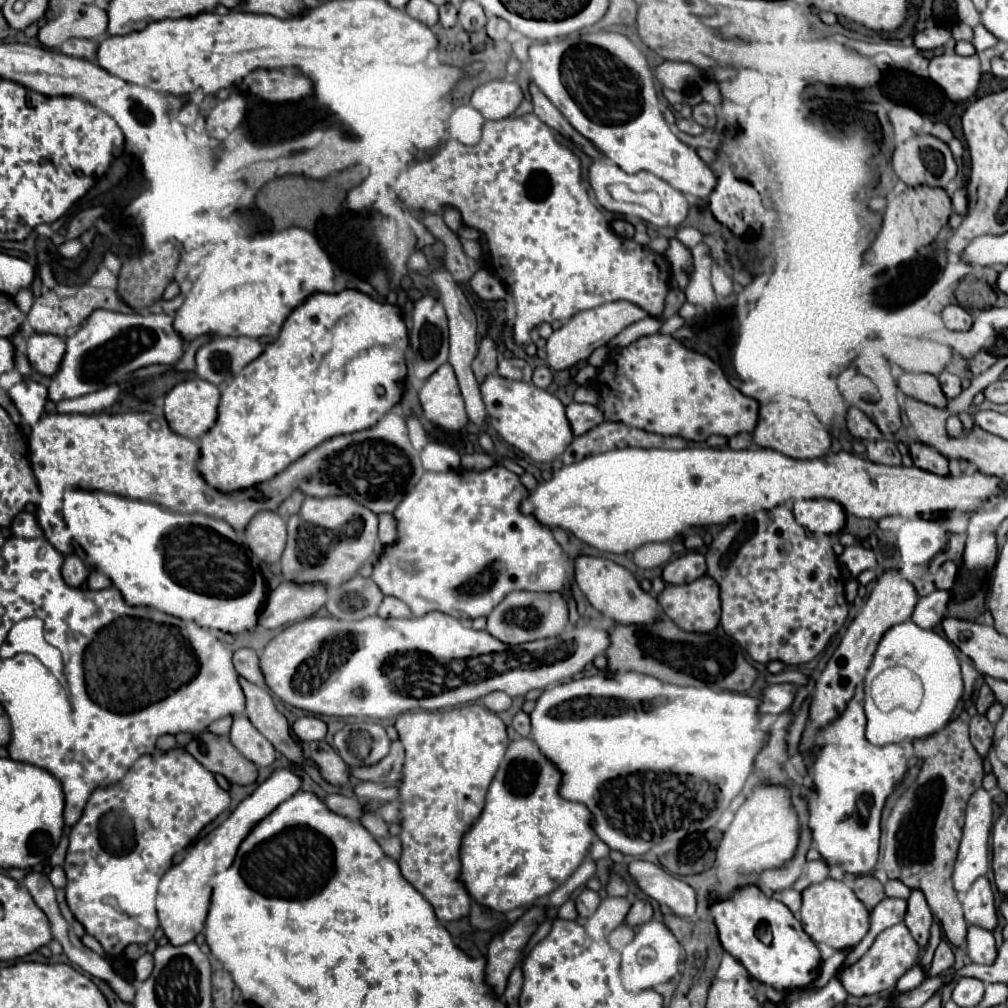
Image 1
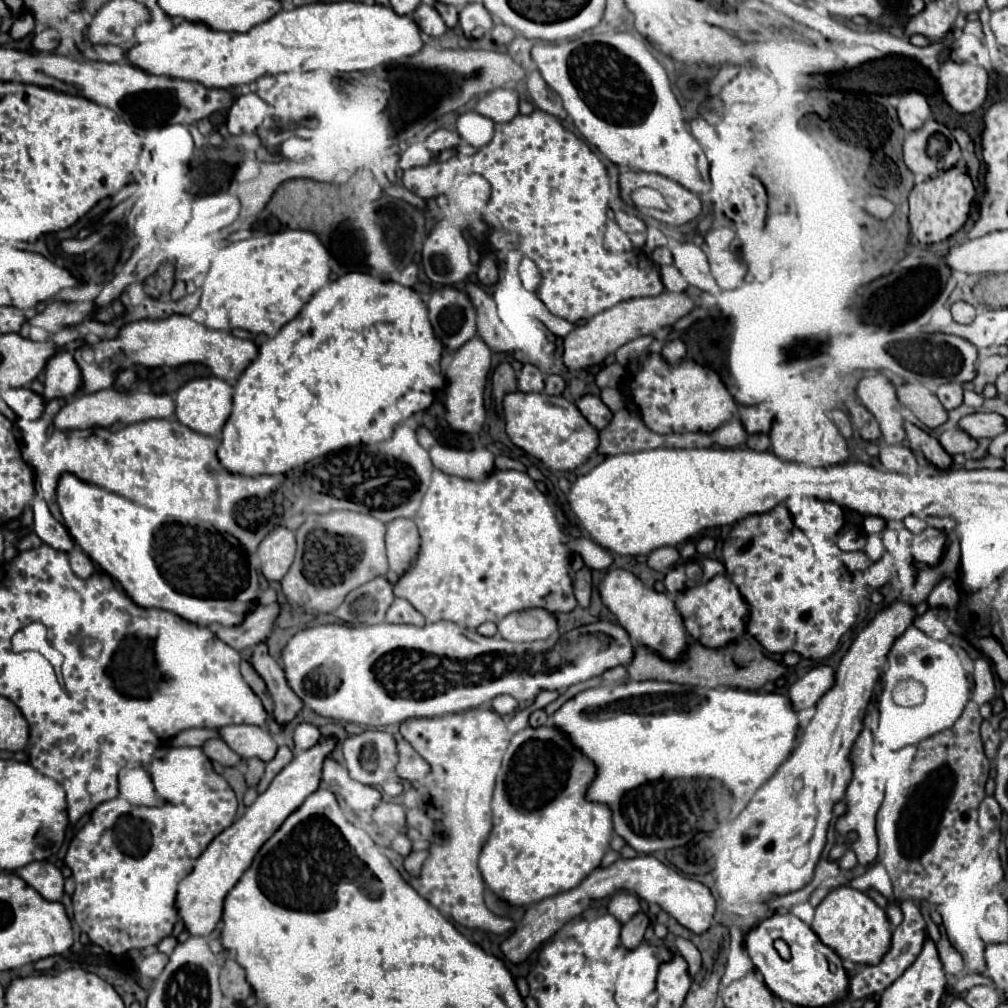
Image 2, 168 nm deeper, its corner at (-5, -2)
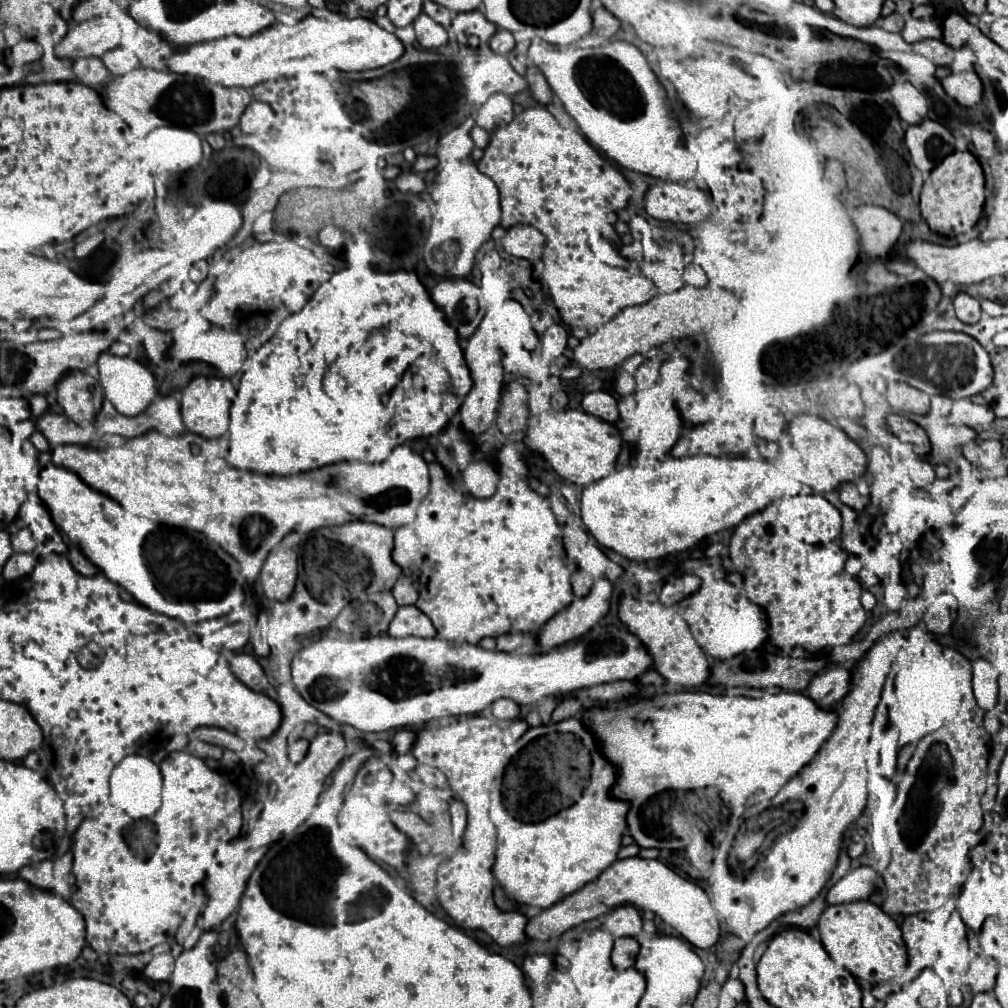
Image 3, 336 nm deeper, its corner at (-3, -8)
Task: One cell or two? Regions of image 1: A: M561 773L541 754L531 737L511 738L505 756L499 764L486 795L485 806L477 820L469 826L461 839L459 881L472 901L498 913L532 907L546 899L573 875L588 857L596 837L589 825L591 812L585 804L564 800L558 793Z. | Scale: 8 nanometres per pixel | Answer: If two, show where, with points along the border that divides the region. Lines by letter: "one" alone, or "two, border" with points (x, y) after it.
A: one

